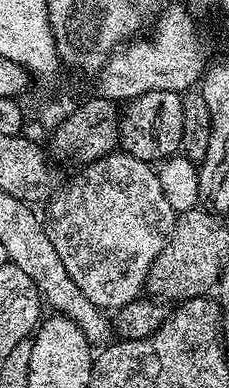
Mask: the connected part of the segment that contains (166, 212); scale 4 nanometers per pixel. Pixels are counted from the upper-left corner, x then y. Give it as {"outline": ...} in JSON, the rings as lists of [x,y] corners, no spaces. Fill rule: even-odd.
{"outline":[[[111,152],[91,164],[83,165],[79,171],[47,205],[49,217],[46,227],[50,242],[54,242],[54,250],[58,250],[58,258],[62,258],[62,266],[66,266],[66,274],[74,278],[78,290],[82,290],[96,308],[115,310],[126,306],[126,302],[137,299],[145,291],[150,266],[154,258],[162,254],[176,225],[178,213],[171,208],[162,192],[157,169],[142,162],[142,158],[134,158],[129,152]]]}

